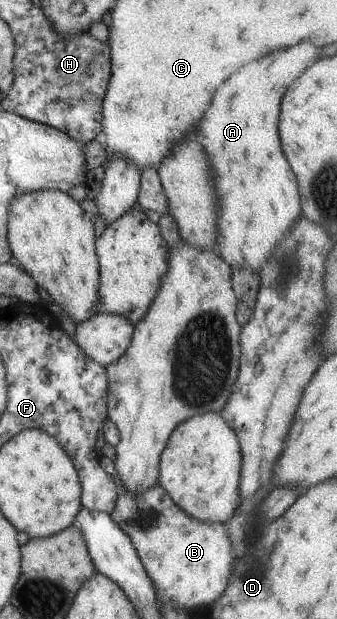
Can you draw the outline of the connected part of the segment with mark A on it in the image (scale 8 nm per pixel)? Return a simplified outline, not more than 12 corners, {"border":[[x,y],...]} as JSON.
{"border":[[310,41],[242,65],[198,123],[216,254],[258,273],[301,213],[278,135]]}

